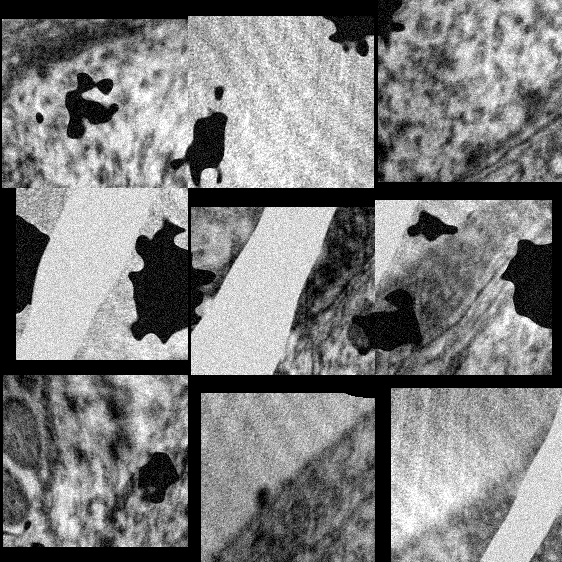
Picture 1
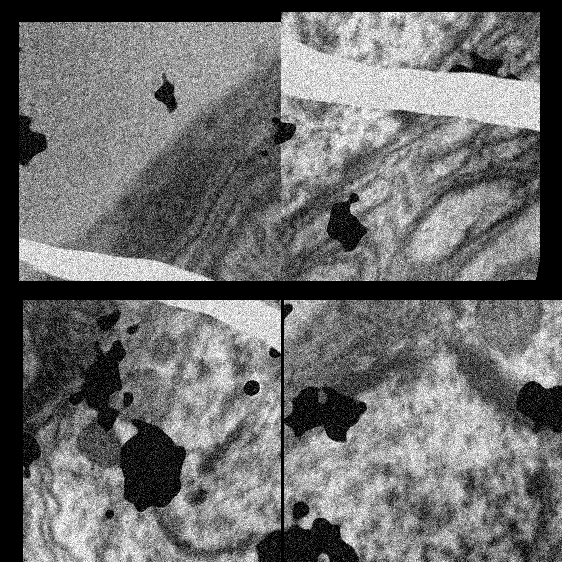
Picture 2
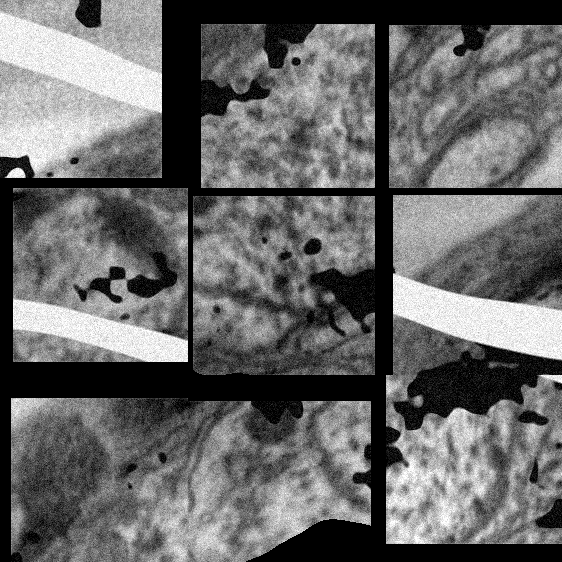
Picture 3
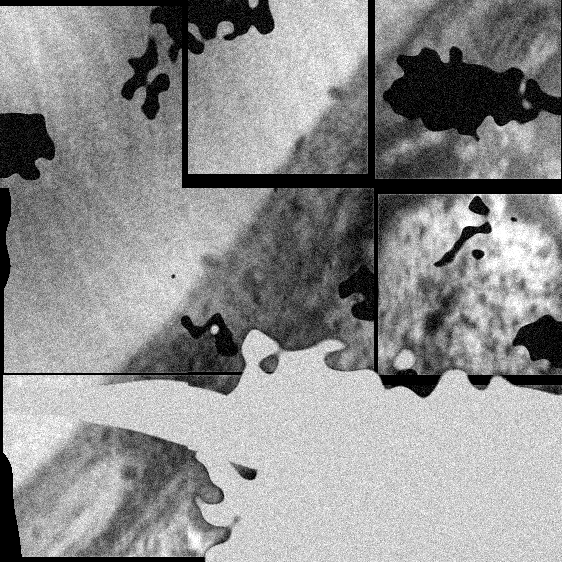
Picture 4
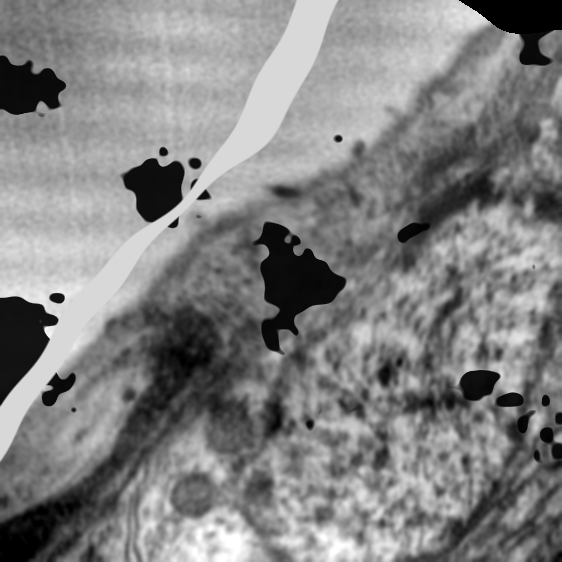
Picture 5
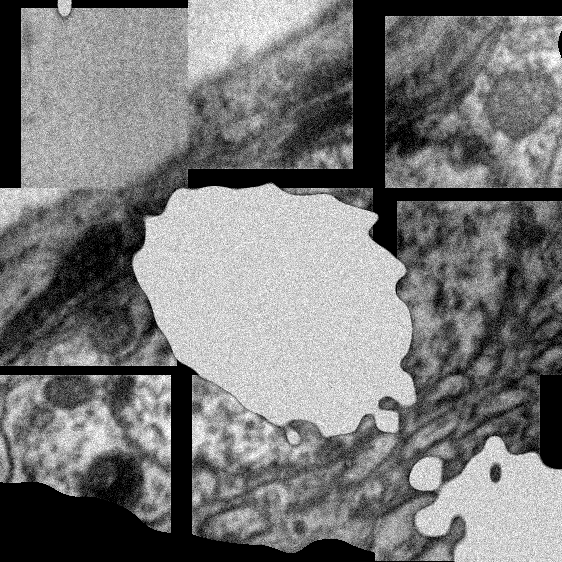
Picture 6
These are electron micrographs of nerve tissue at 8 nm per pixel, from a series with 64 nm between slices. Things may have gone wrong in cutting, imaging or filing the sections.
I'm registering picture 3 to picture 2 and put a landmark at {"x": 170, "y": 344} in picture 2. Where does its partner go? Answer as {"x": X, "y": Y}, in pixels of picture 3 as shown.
{"x": 133, "y": 508}

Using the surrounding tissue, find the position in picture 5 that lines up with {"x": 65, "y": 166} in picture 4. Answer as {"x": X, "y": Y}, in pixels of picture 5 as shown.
{"x": 74, "y": 95}

